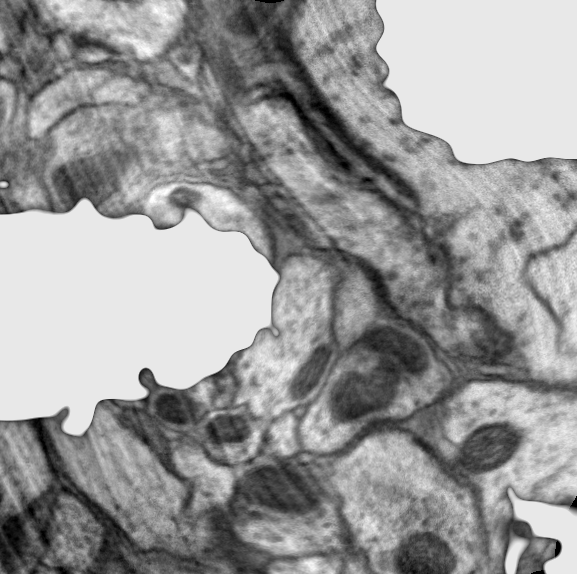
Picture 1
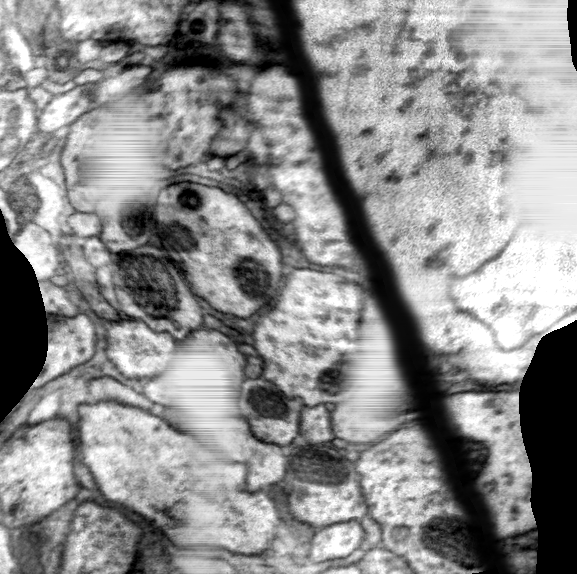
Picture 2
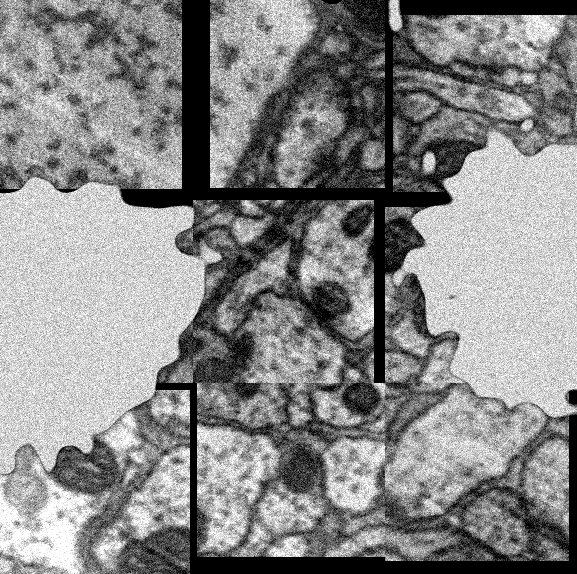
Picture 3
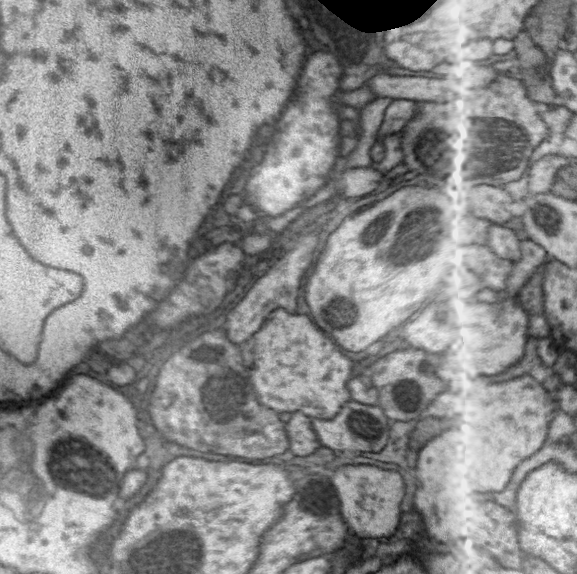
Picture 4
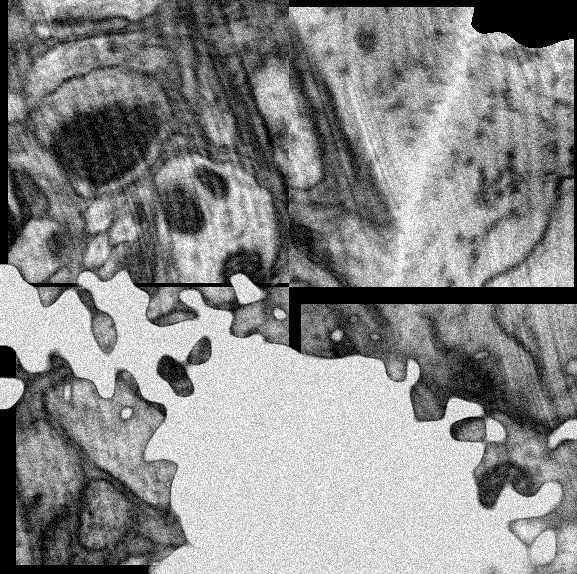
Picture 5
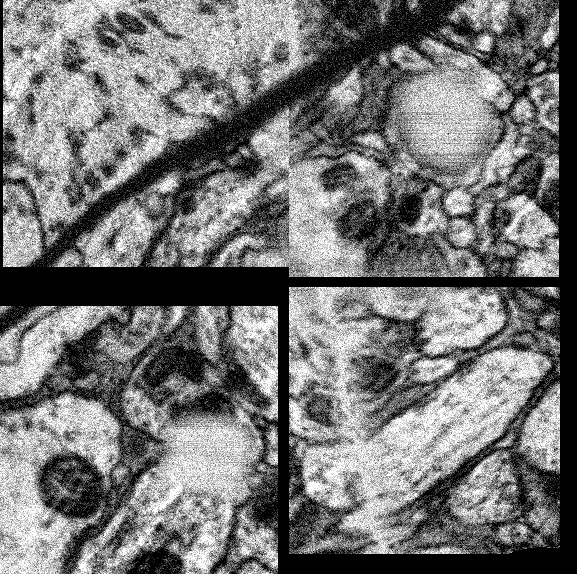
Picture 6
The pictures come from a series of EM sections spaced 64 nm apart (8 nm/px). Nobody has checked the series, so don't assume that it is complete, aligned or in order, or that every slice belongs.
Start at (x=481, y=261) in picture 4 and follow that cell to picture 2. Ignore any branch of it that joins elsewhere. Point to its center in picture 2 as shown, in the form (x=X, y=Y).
(x=104, y=277)

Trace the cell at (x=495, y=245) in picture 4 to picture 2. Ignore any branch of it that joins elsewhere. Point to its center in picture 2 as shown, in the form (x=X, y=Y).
(x=96, y=254)

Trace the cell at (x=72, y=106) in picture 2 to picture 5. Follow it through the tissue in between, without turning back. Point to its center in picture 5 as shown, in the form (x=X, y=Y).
(x=69, y=60)

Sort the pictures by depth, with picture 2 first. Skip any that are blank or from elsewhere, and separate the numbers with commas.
2, 1, 6, 5, 3, 4

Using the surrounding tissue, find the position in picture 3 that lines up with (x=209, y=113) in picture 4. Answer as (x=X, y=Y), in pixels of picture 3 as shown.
(x=223, y=96)

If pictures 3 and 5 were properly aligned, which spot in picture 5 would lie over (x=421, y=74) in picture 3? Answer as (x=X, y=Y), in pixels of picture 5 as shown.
(x=159, y=31)

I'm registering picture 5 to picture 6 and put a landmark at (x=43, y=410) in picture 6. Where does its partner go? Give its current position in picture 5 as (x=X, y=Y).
(x=524, y=428)

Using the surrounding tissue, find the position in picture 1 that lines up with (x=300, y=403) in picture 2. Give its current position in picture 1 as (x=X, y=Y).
(x=268, y=420)

